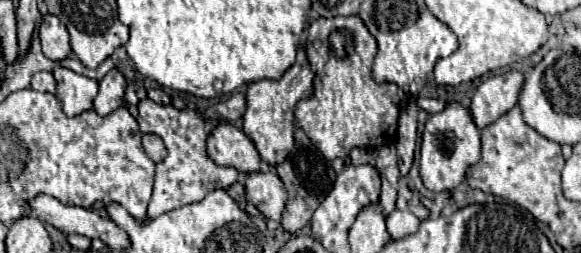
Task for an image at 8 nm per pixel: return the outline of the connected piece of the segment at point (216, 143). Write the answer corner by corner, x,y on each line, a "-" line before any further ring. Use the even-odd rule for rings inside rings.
220,123
208,135
208,155
222,167
234,167
240,173
258,173
262,159
252,139
232,123

